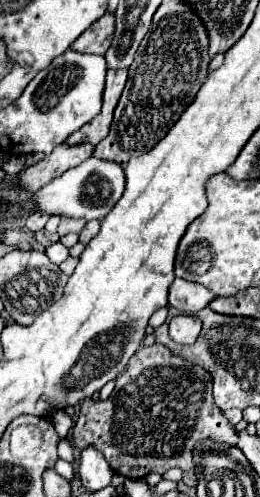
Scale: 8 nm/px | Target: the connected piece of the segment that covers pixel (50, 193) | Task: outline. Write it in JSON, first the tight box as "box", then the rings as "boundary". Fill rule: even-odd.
{"box":[36,157,126,221],"boundary":[[[90,157],[82,165],[78,165],[74,169],[68,169],[64,175],[60,175],[54,181],[50,181],[48,185],[44,185],[36,193],[36,207],[40,211],[48,213],[48,215],[54,215],[56,213],[56,215],[68,215],[68,217],[82,217],[86,221],[90,221],[90,219],[104,219],[110,213],[110,209],[116,205],[116,201],[122,197],[124,183],[126,183],[124,181],[124,171],[122,171],[122,167],[118,163]],[[90,185],[96,187],[96,193],[94,195],[100,195],[100,189],[102,187],[108,187],[110,189],[110,195],[104,201],[88,201],[86,195],[88,195],[88,187]]]}

